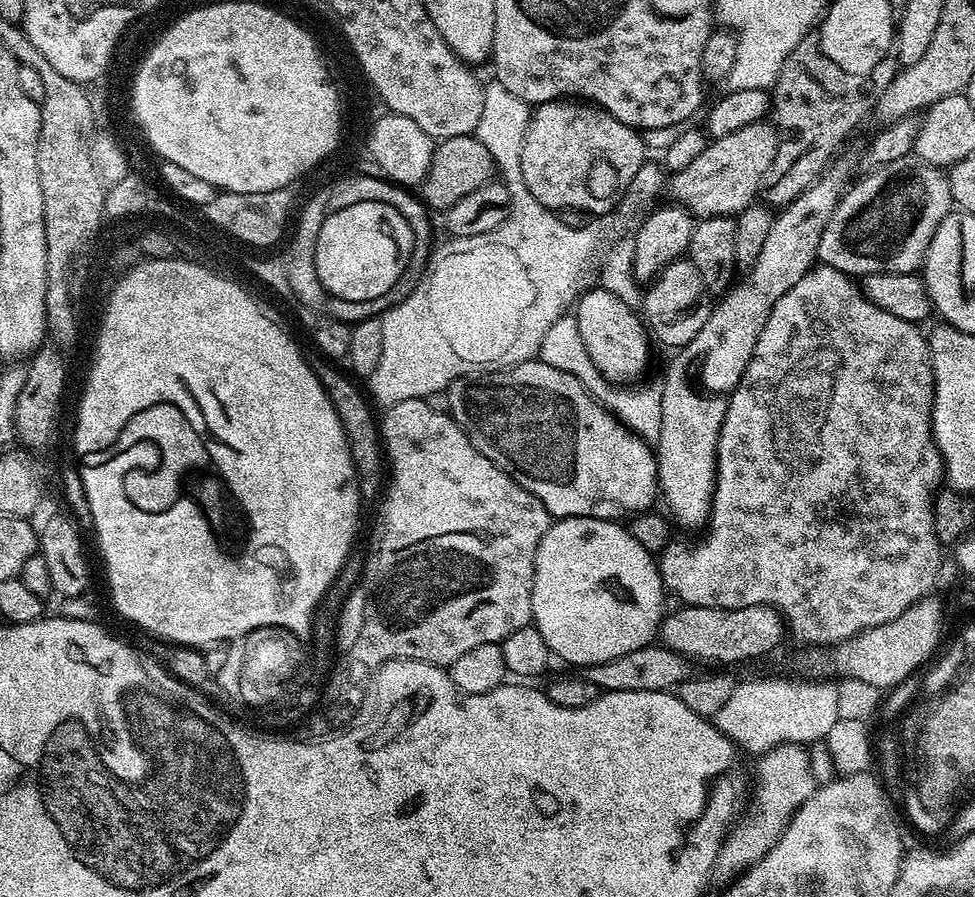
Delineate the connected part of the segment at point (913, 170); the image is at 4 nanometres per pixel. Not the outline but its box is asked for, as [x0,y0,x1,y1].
[816,158,954,278]

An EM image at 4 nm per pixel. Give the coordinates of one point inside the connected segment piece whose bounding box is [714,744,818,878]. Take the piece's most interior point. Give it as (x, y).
(783, 783)

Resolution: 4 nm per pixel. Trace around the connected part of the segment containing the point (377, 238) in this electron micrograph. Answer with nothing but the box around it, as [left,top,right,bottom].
[317,202,417,300]

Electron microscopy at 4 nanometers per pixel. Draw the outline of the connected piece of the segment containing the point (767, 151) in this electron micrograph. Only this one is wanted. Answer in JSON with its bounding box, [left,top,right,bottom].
[671,122,779,218]

